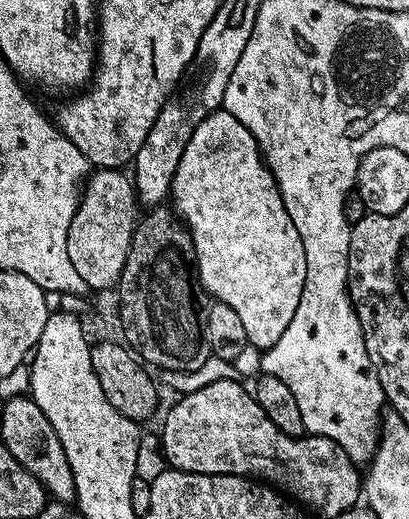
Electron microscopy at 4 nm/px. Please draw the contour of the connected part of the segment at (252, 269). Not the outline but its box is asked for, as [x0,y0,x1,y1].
[170,108,306,352]

